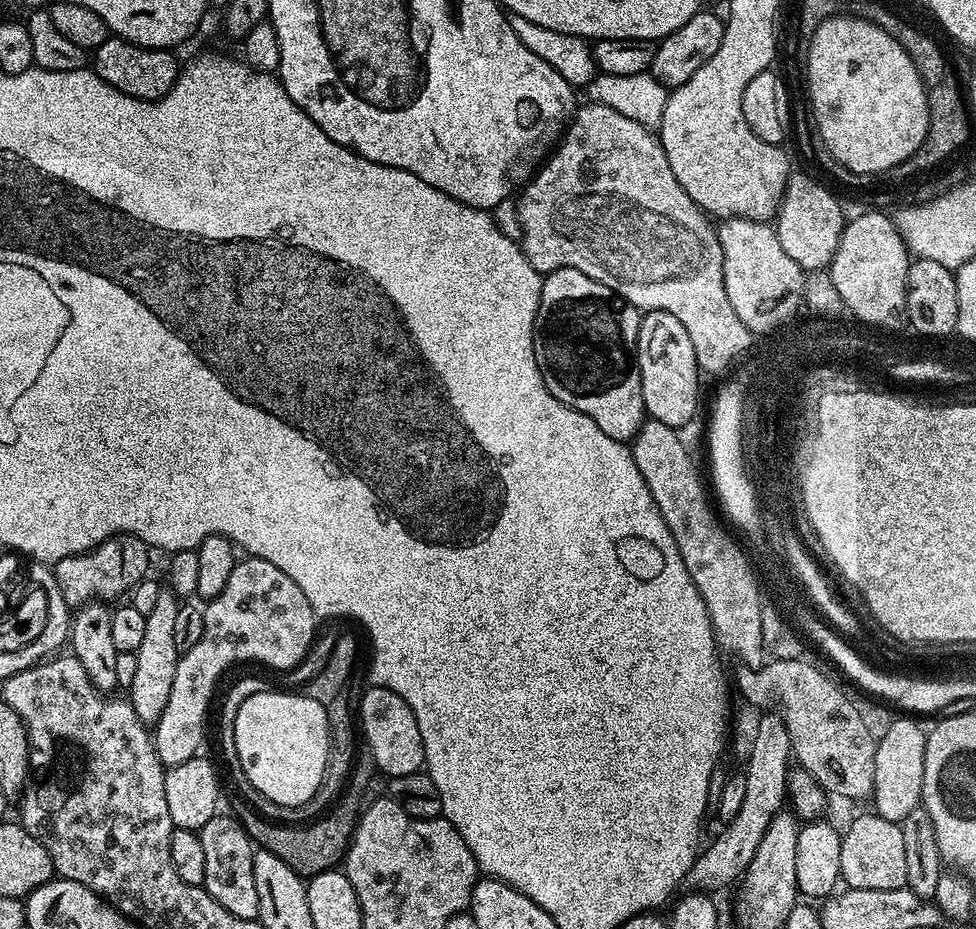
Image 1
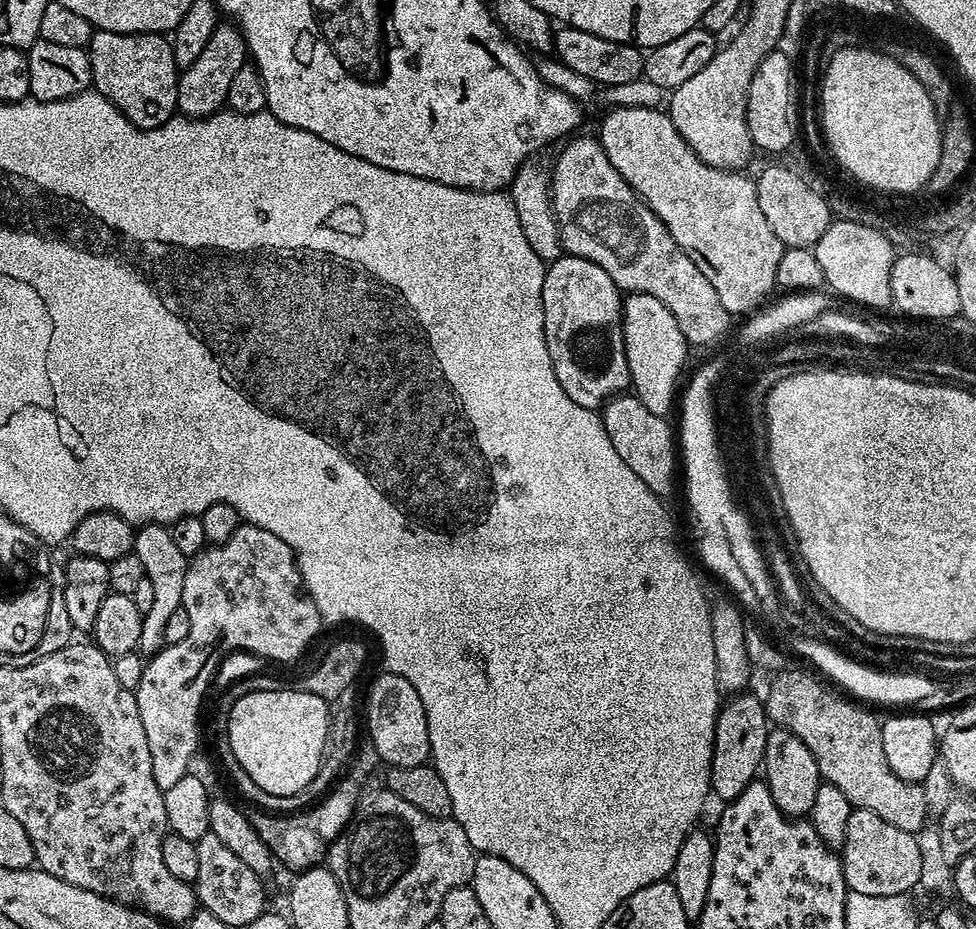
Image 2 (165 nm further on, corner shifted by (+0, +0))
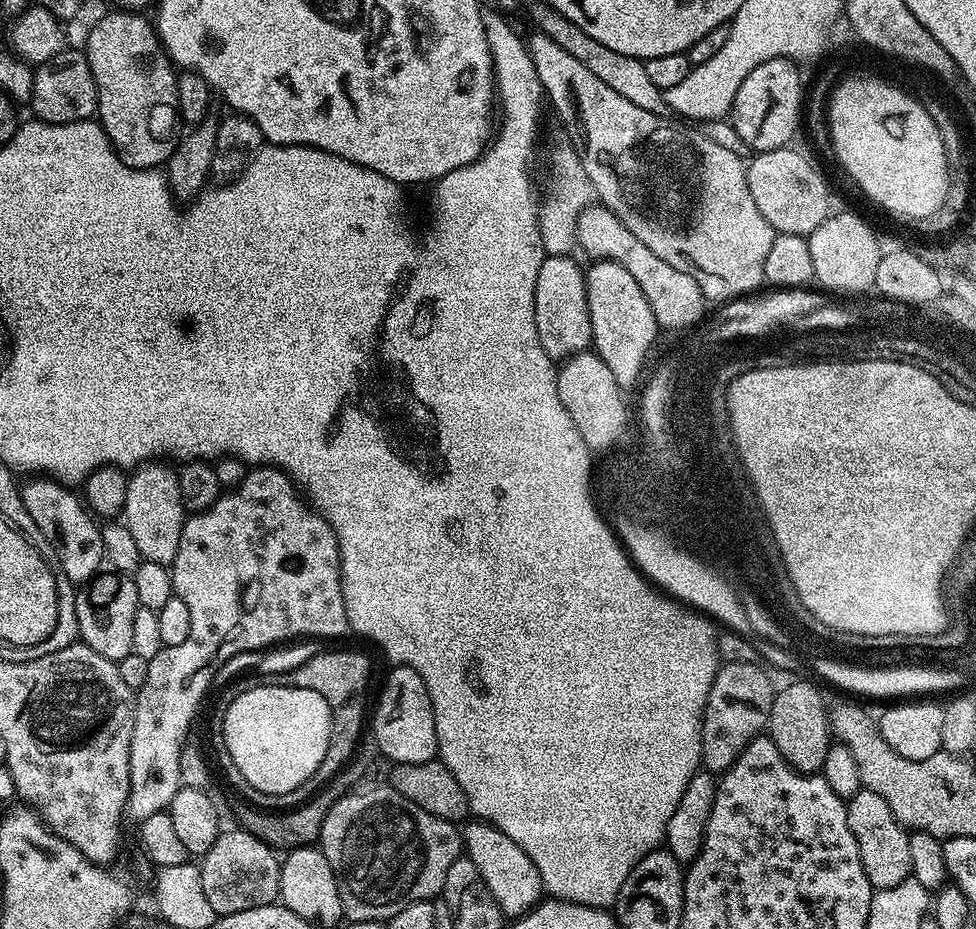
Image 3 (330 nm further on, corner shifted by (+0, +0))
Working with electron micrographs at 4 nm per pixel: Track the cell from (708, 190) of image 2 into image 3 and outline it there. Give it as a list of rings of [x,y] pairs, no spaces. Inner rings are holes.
[[[536,30],[532,34],[526,43],[534,70],[538,70],[538,82],[544,88],[550,108],[564,119],[569,134],[577,140],[572,139],[578,145],[582,166],[593,183],[595,199],[609,208],[638,242],[650,246],[662,262],[690,274],[690,278],[698,282],[705,301],[729,302],[755,293],[755,288],[765,283],[766,254],[770,254],[770,246],[778,233],[762,218],[762,210],[754,206],[745,161],[710,142],[687,123],[659,117],[634,106],[606,86],[589,67],[560,49],[546,33]]]

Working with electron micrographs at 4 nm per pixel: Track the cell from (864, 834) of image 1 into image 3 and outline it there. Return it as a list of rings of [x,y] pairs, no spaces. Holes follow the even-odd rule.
[[[861,786],[858,794],[851,796],[846,803],[850,834],[854,834],[854,842],[858,842],[862,870],[866,870],[866,878],[873,889],[898,886],[898,882],[909,879],[912,875],[912,867],[908,832],[904,825],[899,824],[894,818],[890,806],[886,806],[886,801],[879,794],[874,794],[874,790],[866,790]]]

